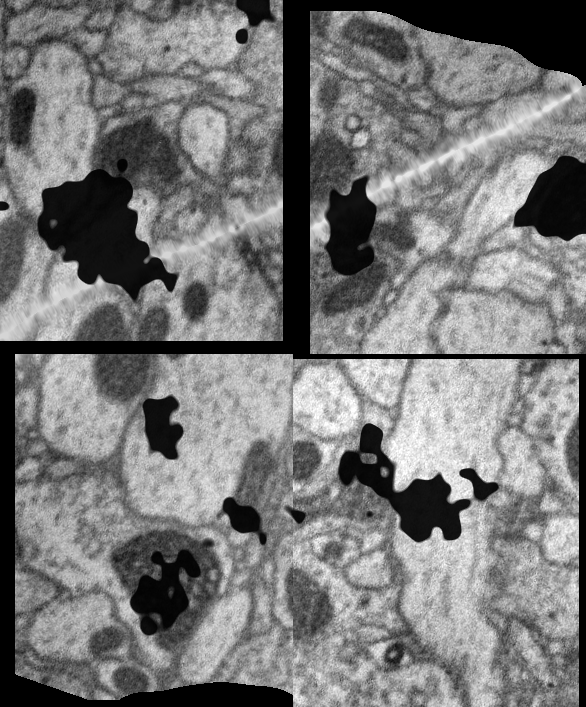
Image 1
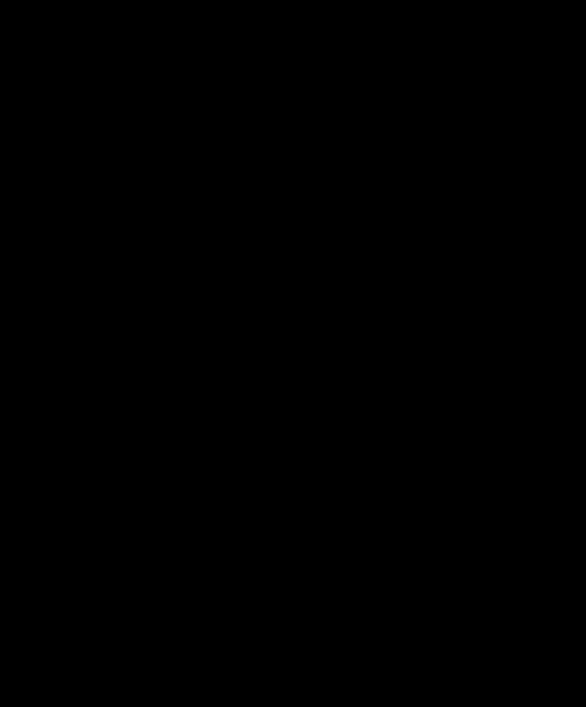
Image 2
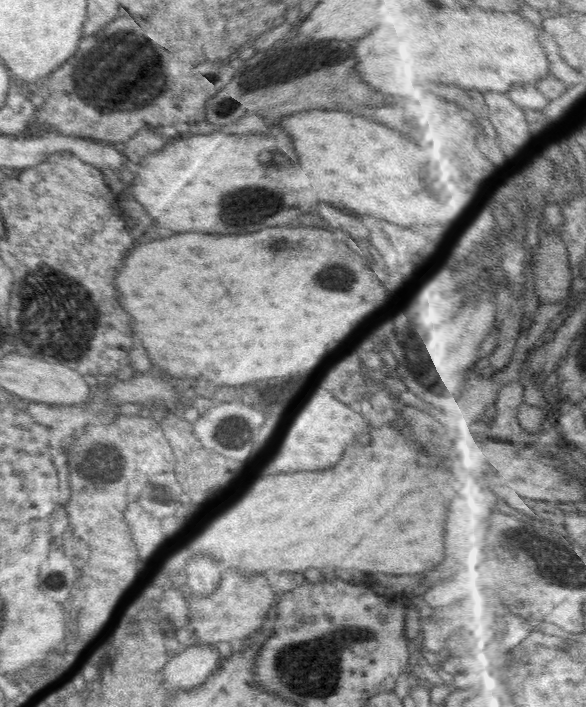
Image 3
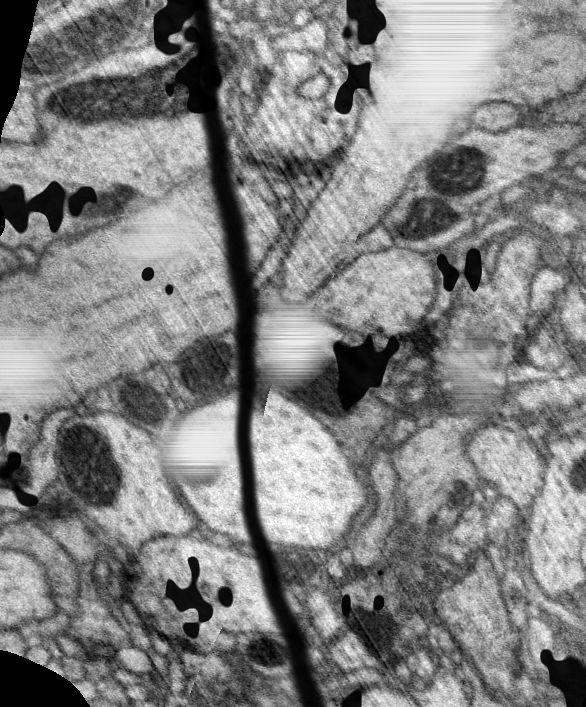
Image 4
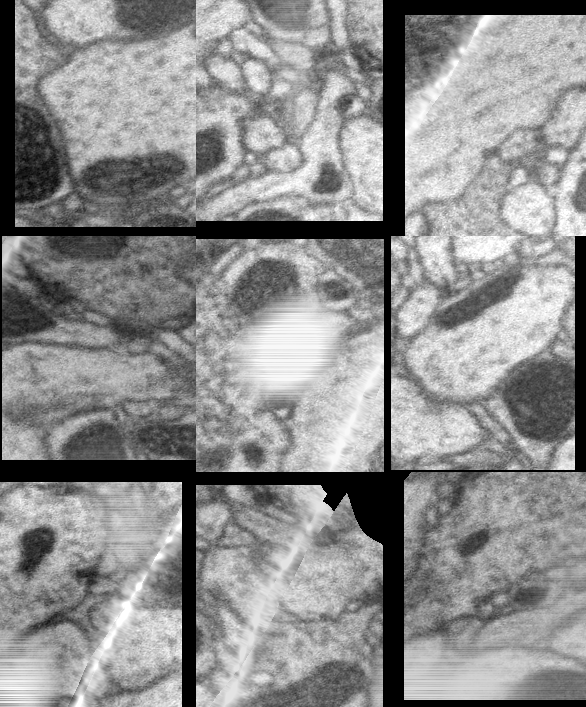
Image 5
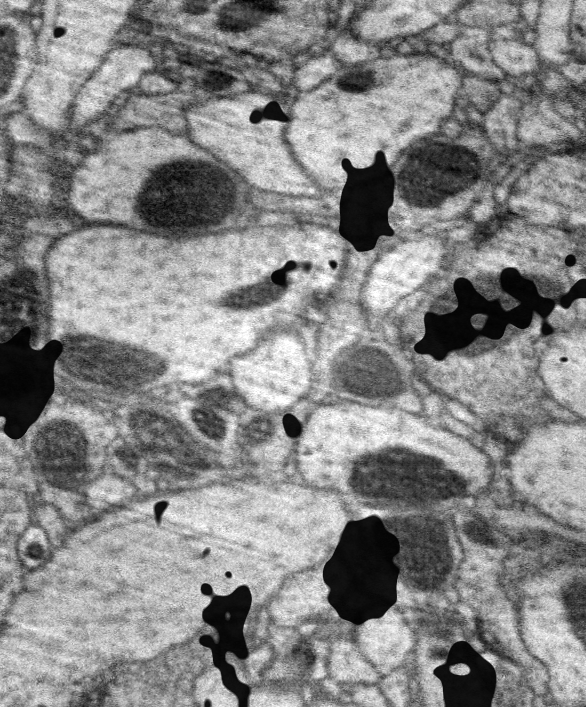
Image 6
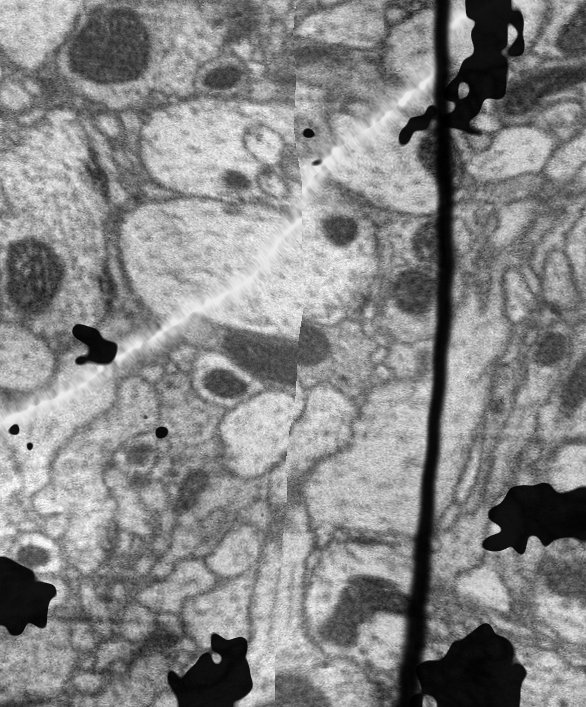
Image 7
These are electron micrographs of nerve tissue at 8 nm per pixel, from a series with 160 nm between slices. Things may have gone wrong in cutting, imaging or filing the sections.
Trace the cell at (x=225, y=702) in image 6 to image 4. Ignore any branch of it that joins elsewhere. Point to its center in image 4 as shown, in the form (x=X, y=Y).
(x=495, y=116)

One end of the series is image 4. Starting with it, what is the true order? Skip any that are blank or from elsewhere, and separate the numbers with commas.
4, 7, 3, 1, 5, 6

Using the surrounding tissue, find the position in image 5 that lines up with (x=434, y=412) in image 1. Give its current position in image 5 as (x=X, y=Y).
(x=547, y=20)

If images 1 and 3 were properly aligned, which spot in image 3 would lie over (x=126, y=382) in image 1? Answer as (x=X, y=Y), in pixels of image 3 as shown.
(x=213, y=228)

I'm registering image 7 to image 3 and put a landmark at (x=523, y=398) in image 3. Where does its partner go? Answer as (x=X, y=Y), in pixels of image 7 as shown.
(x=545, y=393)

